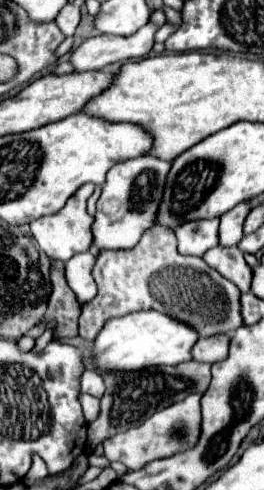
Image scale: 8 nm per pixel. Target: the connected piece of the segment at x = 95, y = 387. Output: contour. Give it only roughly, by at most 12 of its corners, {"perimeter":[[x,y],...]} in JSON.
{"perimeter":[[94,369],[80,375],[82,393],[102,397],[104,381]]}

